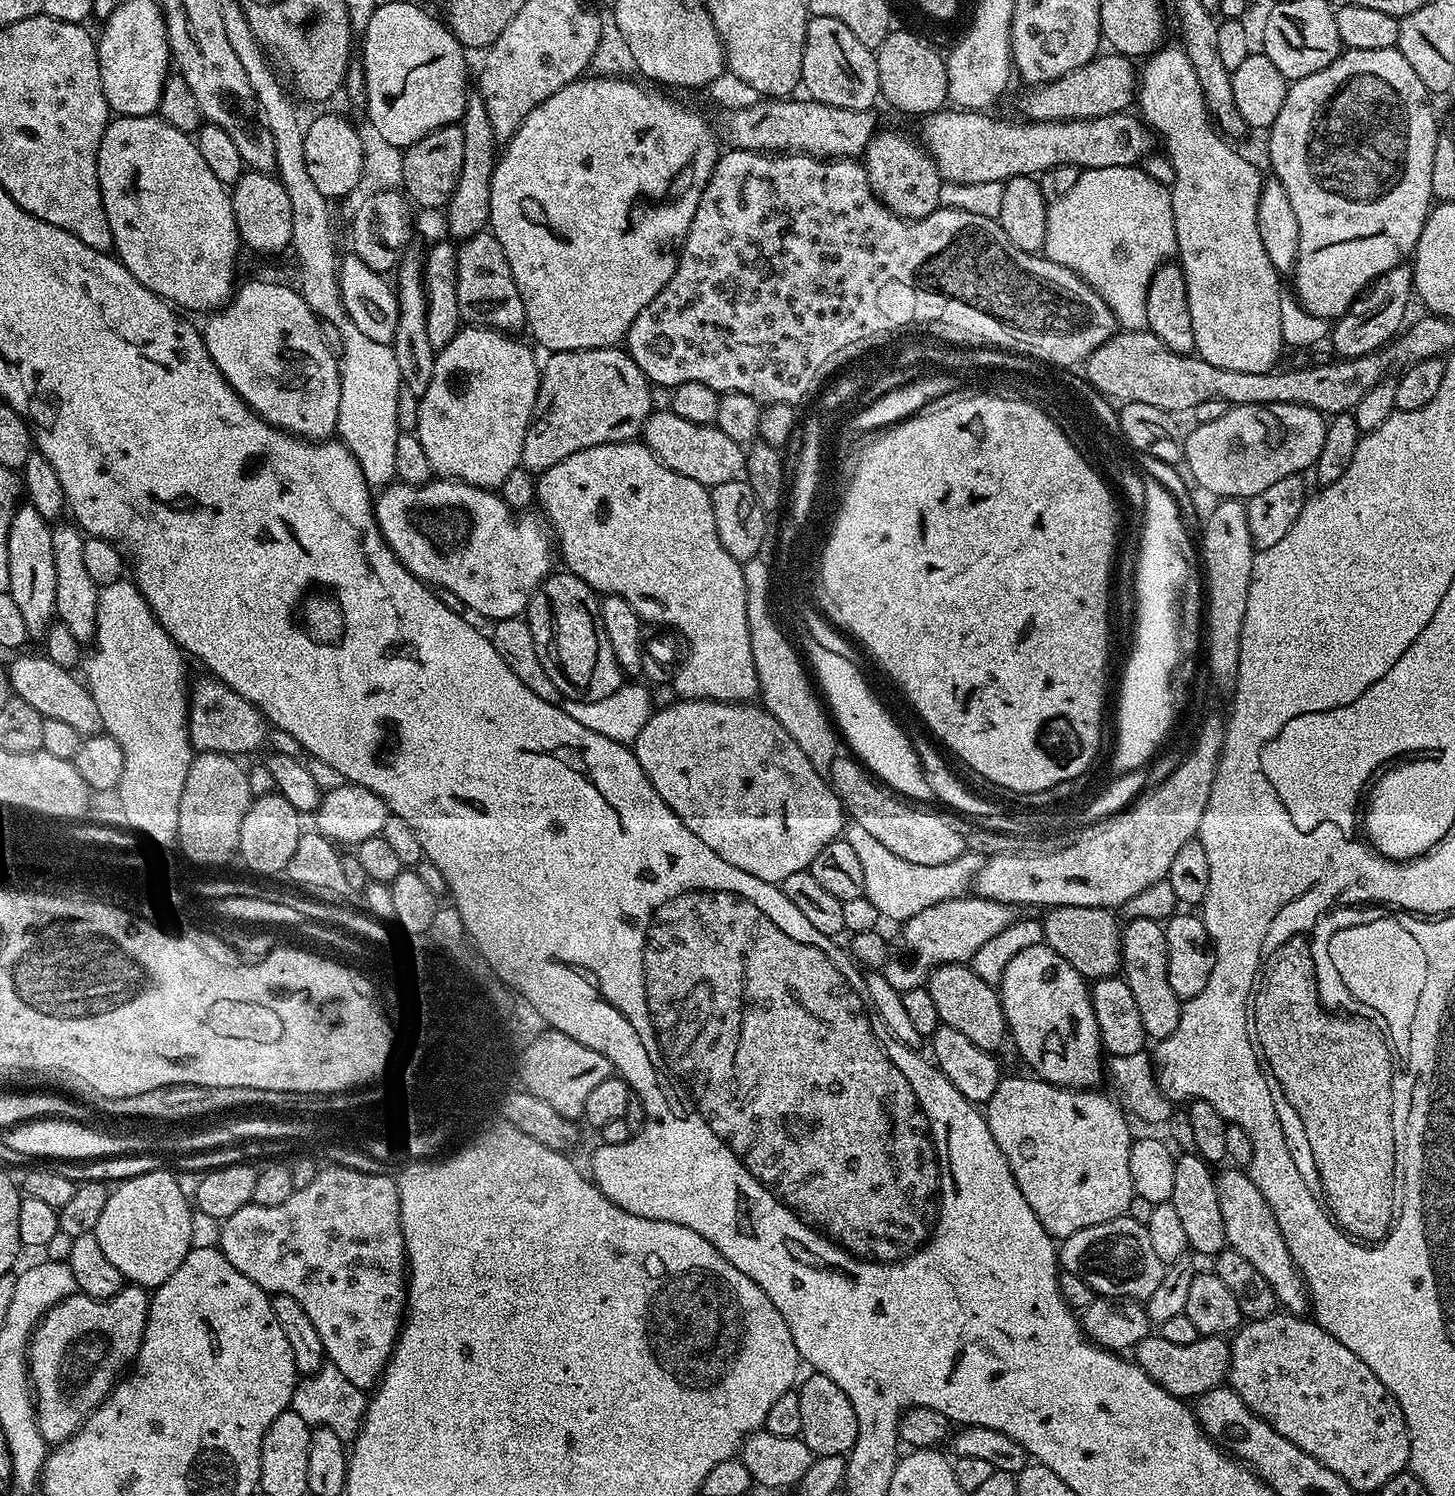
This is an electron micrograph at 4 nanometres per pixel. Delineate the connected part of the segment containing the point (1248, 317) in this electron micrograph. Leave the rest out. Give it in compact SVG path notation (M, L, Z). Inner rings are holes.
M1161 47L1143 61L1144 69L1141 67L1138 72L1138 109L1139 115L1145 124L1152 129L1157 137L1164 139L1168 147L1168 156L1172 159L1172 172L1176 175L1176 181L1171 181L1170 191L1172 193L1172 209L1174 210L1174 226L1176 227L1176 250L1178 263L1184 272L1186 282L1186 294L1190 306L1190 323L1194 325L1194 342L1196 343L1195 355L1200 359L1210 362L1210 366L1218 366L1222 370L1242 370L1246 374L1262 374L1273 371L1280 360L1280 351L1285 351L1286 345L1282 336L1281 311L1279 300L1282 293L1280 280L1281 273L1276 271L1262 247L1262 234L1258 234L1258 198L1260 197L1260 185L1262 175L1240 152L1235 152L1233 145L1214 127L1213 121L1208 114L1208 107L1202 94L1202 86L1198 82L1198 74L1194 74L1194 66L1190 64L1190 58L1184 52L1183 47L1176 48Z

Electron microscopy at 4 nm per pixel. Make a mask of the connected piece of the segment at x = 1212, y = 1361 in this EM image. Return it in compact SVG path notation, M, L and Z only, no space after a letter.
M1149 1334L1136 1344L1134 1359L1139 1368L1146 1370L1146 1374L1162 1386L1162 1390L1181 1398L1199 1398L1227 1381L1231 1353L1229 1341L1223 1336L1201 1336L1190 1342L1190 1346L1178 1346L1166 1342L1166 1338L1158 1334Z

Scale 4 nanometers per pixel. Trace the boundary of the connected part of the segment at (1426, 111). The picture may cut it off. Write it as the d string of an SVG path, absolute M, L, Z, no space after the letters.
M1399 48L1386 50L1354 50L1341 51L1340 57L1330 66L1318 70L1314 74L1306 74L1306 78L1293 80L1288 85L1286 102L1282 102L1282 110L1278 110L1278 118L1274 118L1268 136L1268 160L1272 163L1275 179L1286 186L1286 194L1290 194L1290 206L1294 206L1294 215L1298 218L1298 258L1294 269L1296 289L1294 295L1301 307L1310 315L1317 316L1327 322L1335 321L1347 312L1348 307L1356 301L1356 297L1378 279L1386 270L1405 263L1415 253L1416 243L1428 220L1428 213L1434 204L1430 190L1430 170L1434 166L1434 146L1438 129L1436 129L1436 112L1432 109L1430 93L1422 86L1422 78L1414 74L1414 66L1402 58Z

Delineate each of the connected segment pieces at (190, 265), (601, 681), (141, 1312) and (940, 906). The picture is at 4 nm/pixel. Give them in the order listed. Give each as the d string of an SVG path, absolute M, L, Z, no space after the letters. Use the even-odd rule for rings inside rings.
M156 114L116 116L109 119L106 130L102 134L96 165L98 166L98 186L102 194L102 206L106 210L106 222L110 222L110 234L116 259L126 266L126 270L130 270L130 274L134 274L134 278L138 278L138 282L143 288L150 290L155 296L160 296L185 313L204 312L203 314L211 314L223 308L234 295L234 285L237 283L236 255L242 252L242 245L234 222L234 210L229 189L222 182L218 182L218 178L214 178L210 166L206 166L202 154L198 154L195 139L187 132L174 130L174 126L170 126Z
M556 570L544 579L542 594L533 596L526 609L530 634L534 634L534 650L538 650L538 658L542 658L546 674L550 674L550 682L554 682L564 700L598 702L602 698L610 698L622 686L622 673L614 658L614 650L610 650L606 626L602 626L600 602L601 597L590 585L582 582L582 578L567 570Z
M125 1286L121 1292L105 1300L77 1294L58 1302L40 1319L28 1343L28 1374L34 1393L38 1430L42 1430L42 1438L49 1445L55 1446L70 1439L88 1421L89 1414L112 1393L117 1380L135 1361L146 1330L149 1299L149 1289L139 1286Z
M978 895L955 896L953 900L938 902L920 910L903 921L900 936L904 939L904 952L893 951L882 969L886 982L894 990L905 992L927 985L928 975L941 964L968 964L990 938L1002 934L1018 919L1014 904L1000 904Z

